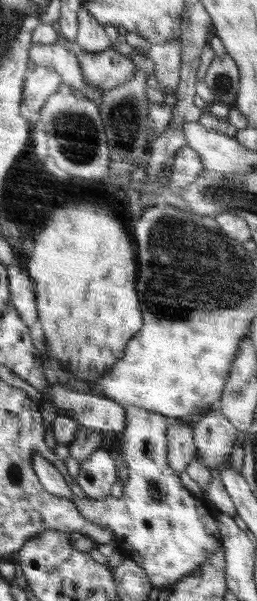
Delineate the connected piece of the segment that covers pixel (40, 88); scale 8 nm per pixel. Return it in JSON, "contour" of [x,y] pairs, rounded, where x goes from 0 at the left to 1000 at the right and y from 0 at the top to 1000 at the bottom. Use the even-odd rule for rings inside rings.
{"contour":[[[144,110],[109,120],[89,140],[86,178],[113,203],[144,198],[148,186],[237,138],[237,126],[210,113]]]}

